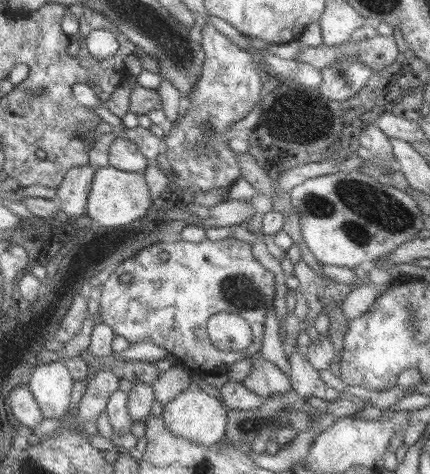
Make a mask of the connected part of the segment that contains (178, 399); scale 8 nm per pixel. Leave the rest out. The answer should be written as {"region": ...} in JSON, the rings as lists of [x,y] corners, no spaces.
{"region":[[[188,387],[161,408],[159,417],[173,436],[202,446],[211,446],[223,441],[226,426],[225,406],[215,397],[205,394],[201,388]]]}

